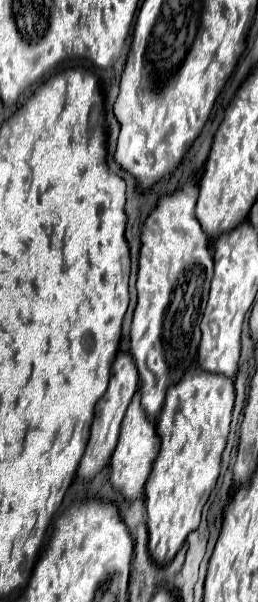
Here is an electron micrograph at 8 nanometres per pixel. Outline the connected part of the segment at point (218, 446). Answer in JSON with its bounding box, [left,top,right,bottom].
[144,365,234,565]

